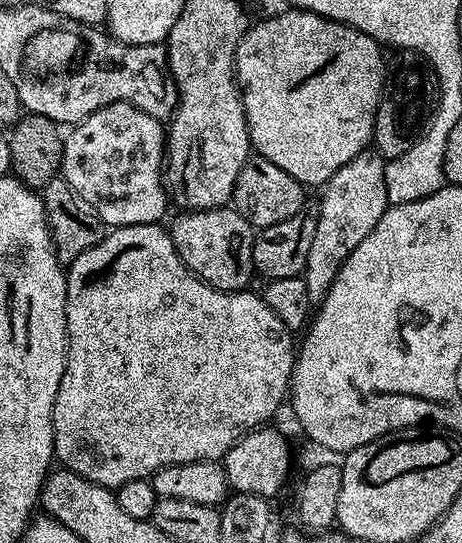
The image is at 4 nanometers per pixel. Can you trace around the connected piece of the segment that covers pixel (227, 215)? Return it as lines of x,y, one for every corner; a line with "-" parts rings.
218,208
185,212
171,225
171,237
177,254
187,269
217,290
243,290
250,285
249,277
254,277
253,240
254,227
249,225
238,210

